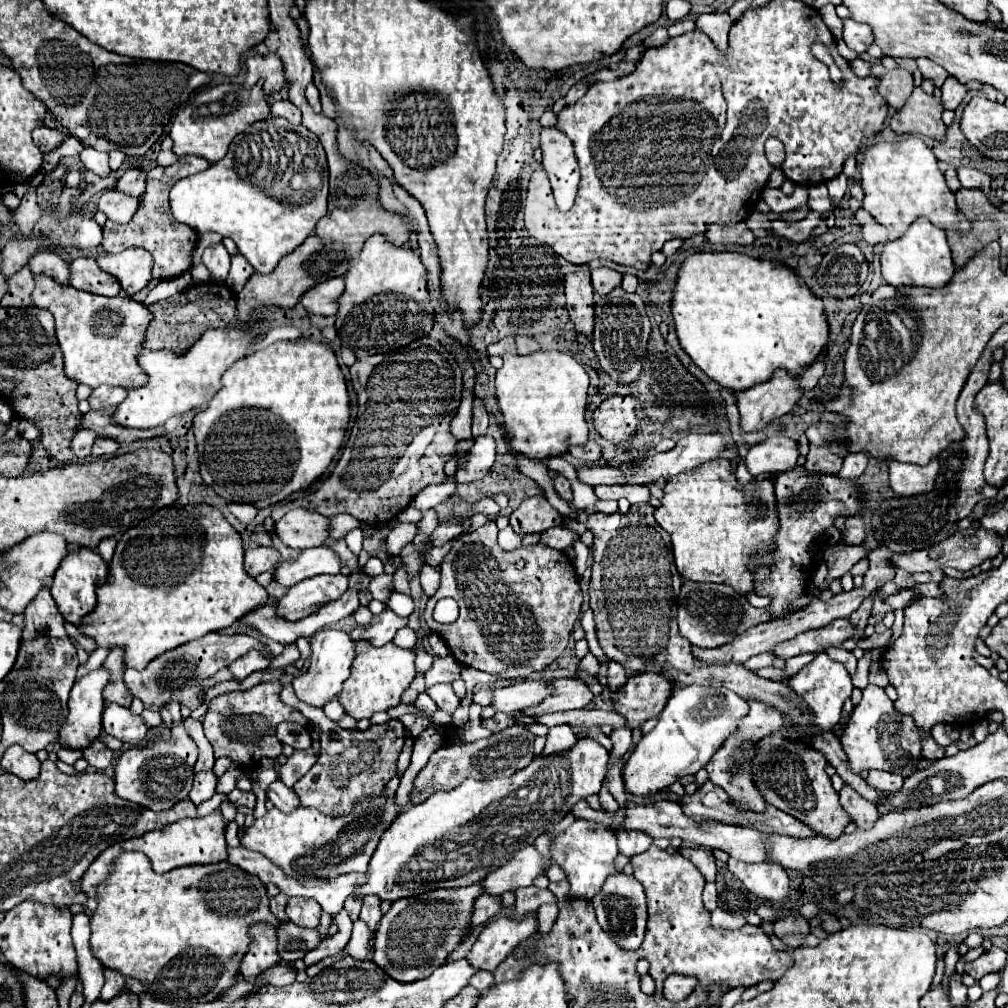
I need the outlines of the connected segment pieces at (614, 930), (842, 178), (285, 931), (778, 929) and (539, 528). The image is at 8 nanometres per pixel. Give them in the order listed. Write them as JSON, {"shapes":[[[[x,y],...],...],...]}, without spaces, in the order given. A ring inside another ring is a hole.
{"shapes":[[[[614,873],[610,875],[602,889],[592,897],[592,905],[598,915],[600,927],[622,947],[622,949],[638,949],[644,933],[646,933],[646,899],[644,899],[644,887],[634,879],[634,875],[626,873]]],[[[844,173],[834,177],[830,181],[826,182],[828,191],[830,191],[830,199],[832,203],[840,203],[844,197],[848,187],[848,177]]],[[[284,923],[278,929],[278,953],[282,959],[302,959],[318,943],[320,935],[316,929],[304,929],[292,923]]],[[[784,917],[774,921],[774,935],[790,947],[800,947],[800,937],[806,937],[812,931],[806,917]]],[[[534,495],[530,499],[524,499],[518,509],[510,515],[510,527],[518,535],[526,533],[542,533],[544,529],[562,525],[560,513],[550,507],[544,495]]]]}

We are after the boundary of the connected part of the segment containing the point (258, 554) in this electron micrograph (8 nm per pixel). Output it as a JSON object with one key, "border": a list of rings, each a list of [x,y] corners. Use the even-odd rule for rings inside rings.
{"border":[[[256,547],[248,549],[244,557],[244,571],[250,577],[258,577],[264,571],[272,571],[280,561],[280,553],[270,547]]]}

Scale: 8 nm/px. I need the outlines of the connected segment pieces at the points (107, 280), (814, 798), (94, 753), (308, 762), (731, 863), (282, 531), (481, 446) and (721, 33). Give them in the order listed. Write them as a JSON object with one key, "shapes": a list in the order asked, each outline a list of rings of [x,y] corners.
{"shapes":[[[[78,257],[70,263],[70,285],[80,291],[106,295],[106,297],[120,293],[118,279],[104,273],[94,259],[86,259],[86,257]]],[[[776,733],[760,741],[758,755],[754,757],[752,775],[756,785],[762,789],[764,799],[770,805],[802,821],[818,837],[838,839],[850,821],[848,821],[848,813],[844,813],[842,805],[838,803],[838,793],[832,789],[830,777],[824,773],[824,765],[826,759],[820,751],[812,747],[804,749],[804,743],[784,741],[782,735]]],[[[96,739],[88,749],[84,749],[84,759],[88,761],[90,767],[102,771],[102,769],[106,769],[106,767],[112,765],[114,753],[110,749],[106,749],[106,745],[100,743],[100,739]]],[[[312,747],[304,749],[304,751],[296,749],[288,757],[286,765],[280,767],[280,779],[282,779],[282,783],[288,785],[288,787],[292,787],[300,777],[304,777],[312,769],[312,765],[316,763],[316,759],[318,759],[318,755],[316,755],[316,751]]],[[[734,857],[728,859],[728,869],[744,883],[748,891],[762,899],[782,903],[790,891],[790,881],[786,869],[774,861],[762,863],[744,863]]],[[[306,509],[288,511],[274,527],[280,541],[292,549],[322,547],[330,537],[330,521]]],[[[488,435],[476,437],[474,445],[464,455],[464,463],[456,465],[456,473],[454,473],[456,483],[470,483],[470,481],[482,479],[490,471],[494,457],[496,457],[494,439]]],[[[706,13],[706,15],[700,15],[696,19],[696,27],[702,33],[706,33],[720,51],[726,51],[726,47],[728,47],[728,31],[732,27],[732,19],[730,19],[728,13]]]]}

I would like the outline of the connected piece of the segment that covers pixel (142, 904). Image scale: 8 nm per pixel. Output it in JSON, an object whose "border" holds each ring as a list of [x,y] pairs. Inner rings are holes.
{"border":[[[122,853],[116,859],[110,877],[98,887],[98,909],[90,919],[90,945],[104,967],[138,979],[154,999],[176,1007],[190,1007],[222,997],[236,983],[240,961],[252,943],[248,929],[250,925],[256,925],[256,921],[280,925],[270,913],[266,885],[256,875],[250,875],[228,861],[178,867],[158,875],[144,853]]]}

